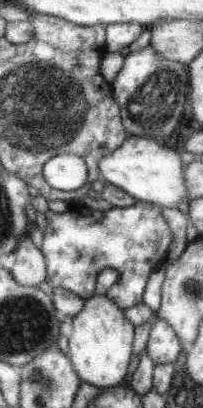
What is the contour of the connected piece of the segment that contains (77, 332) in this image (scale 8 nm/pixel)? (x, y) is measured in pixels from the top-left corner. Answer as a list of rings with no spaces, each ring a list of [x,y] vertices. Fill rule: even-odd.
[[[105,295],[86,300],[83,309],[73,317],[68,355],[83,383],[97,387],[115,387],[123,382],[133,358],[135,325],[125,317],[124,310]]]

